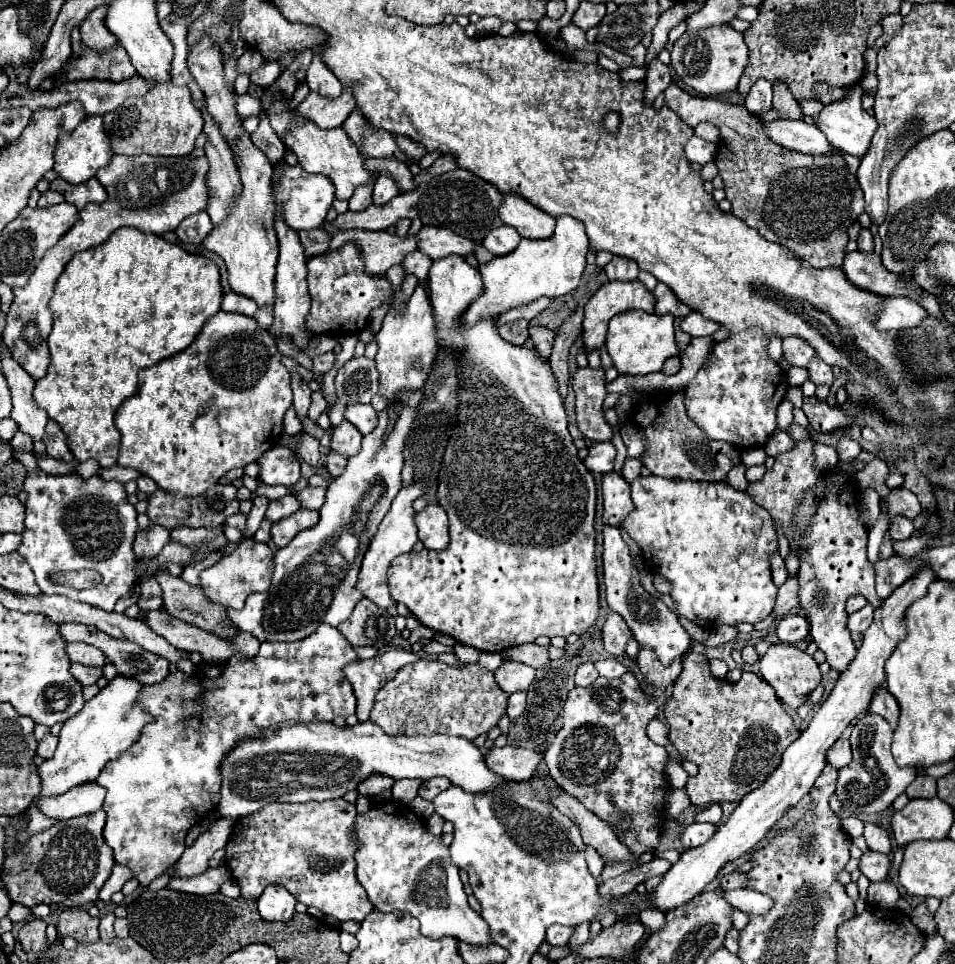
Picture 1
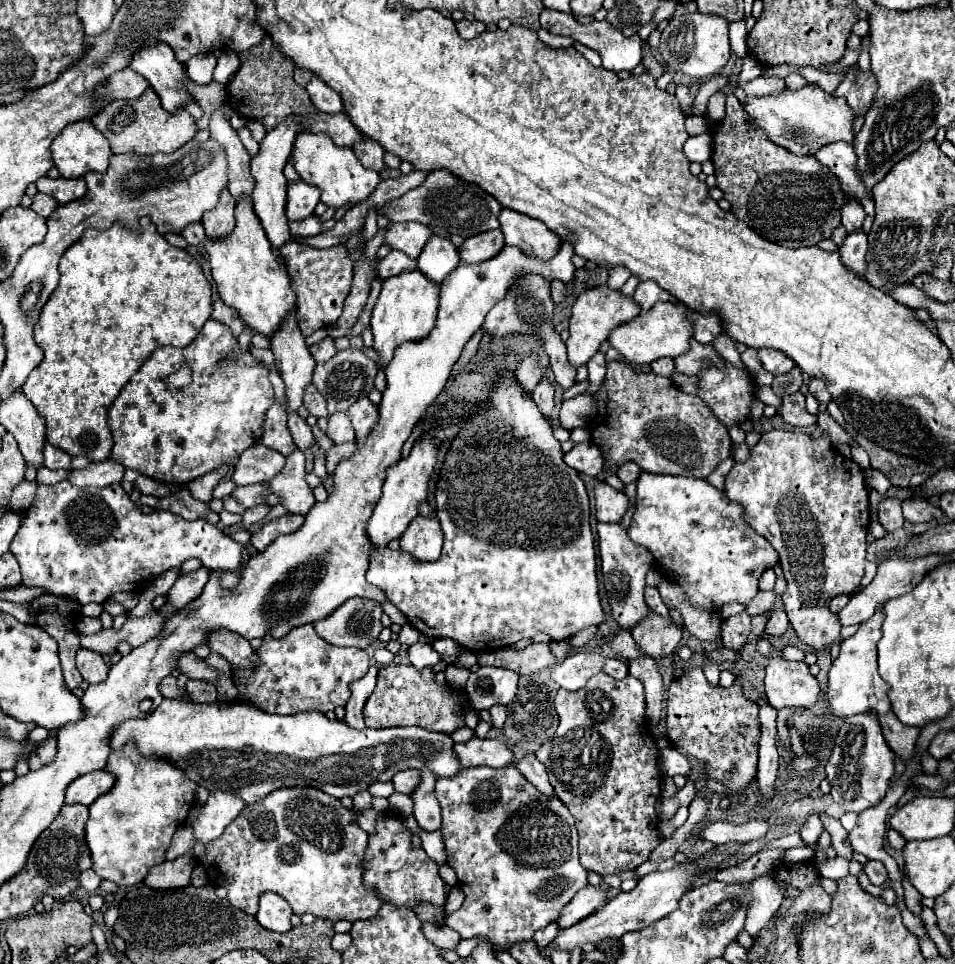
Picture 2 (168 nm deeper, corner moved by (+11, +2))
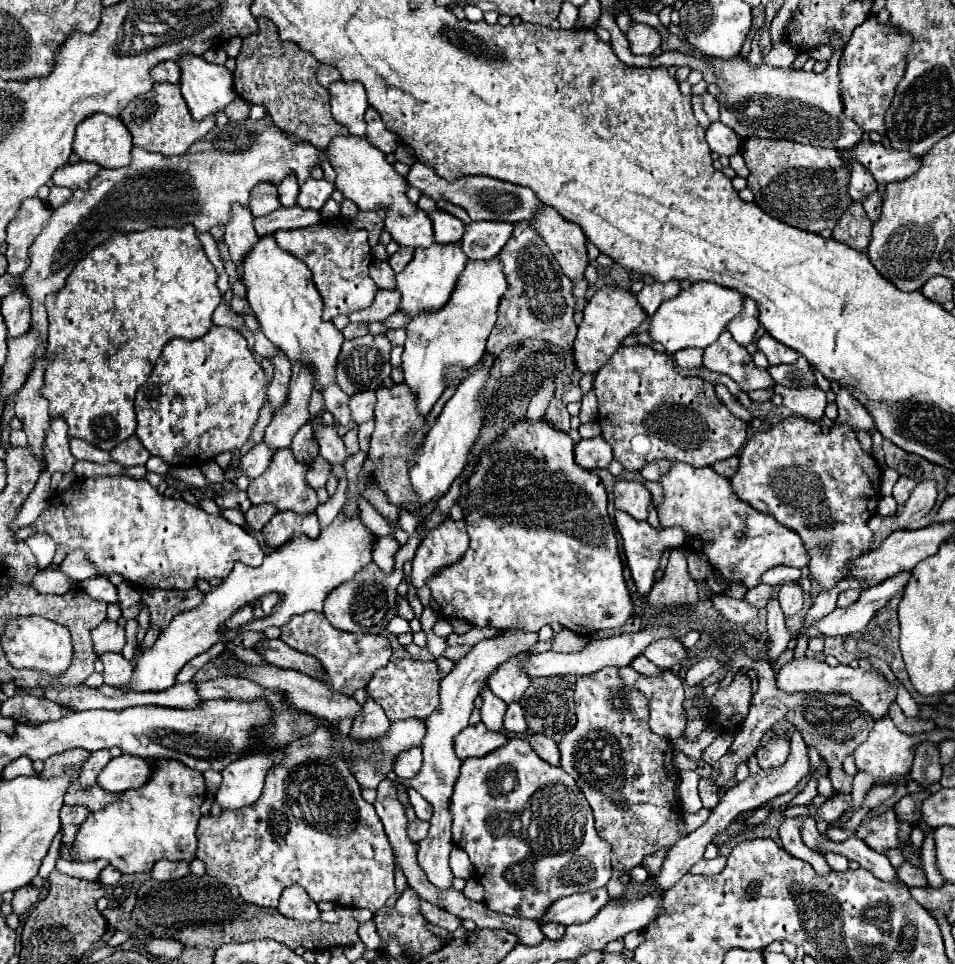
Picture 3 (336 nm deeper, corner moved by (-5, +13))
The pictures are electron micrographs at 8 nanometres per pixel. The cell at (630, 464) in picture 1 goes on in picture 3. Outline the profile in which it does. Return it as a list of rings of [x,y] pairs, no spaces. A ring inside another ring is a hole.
[[[652,461],[652,463],[646,463],[642,469],[640,469],[640,475],[646,479],[646,481],[658,481],[668,469],[670,469],[672,461]]]

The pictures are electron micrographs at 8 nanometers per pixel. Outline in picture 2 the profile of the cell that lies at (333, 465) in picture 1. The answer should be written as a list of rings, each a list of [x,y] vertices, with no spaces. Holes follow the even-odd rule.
[[[356,442],[332,446],[332,448],[326,452],[326,468],[328,468],[328,474],[332,474],[332,472],[336,470],[336,464],[340,464],[340,460],[352,456],[354,450],[356,450]]]

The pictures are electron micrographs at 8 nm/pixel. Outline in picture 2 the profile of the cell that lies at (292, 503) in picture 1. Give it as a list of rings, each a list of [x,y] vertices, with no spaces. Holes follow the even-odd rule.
[[[254,506],[254,508],[248,508],[248,510],[242,514],[240,524],[242,524],[244,528],[250,528],[252,524],[262,522],[264,516],[268,514],[268,510],[270,510],[270,506]]]

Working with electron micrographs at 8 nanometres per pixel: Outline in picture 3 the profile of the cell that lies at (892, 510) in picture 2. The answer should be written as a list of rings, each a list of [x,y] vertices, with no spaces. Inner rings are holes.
[[[902,475],[902,477],[896,481],[894,489],[892,489],[892,497],[896,499],[898,505],[904,505],[904,503],[908,501],[908,497],[910,497],[910,493],[912,493],[914,487],[916,487],[916,481],[912,481],[912,479],[908,479],[908,477]]]

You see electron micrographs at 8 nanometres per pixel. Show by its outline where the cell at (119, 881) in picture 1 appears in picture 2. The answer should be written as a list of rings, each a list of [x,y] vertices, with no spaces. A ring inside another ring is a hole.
[[[88,870],[88,872],[84,872],[84,874],[80,876],[80,888],[88,890],[88,892],[96,892],[98,886],[100,886],[100,882],[102,882],[102,880],[100,880],[92,870]]]

